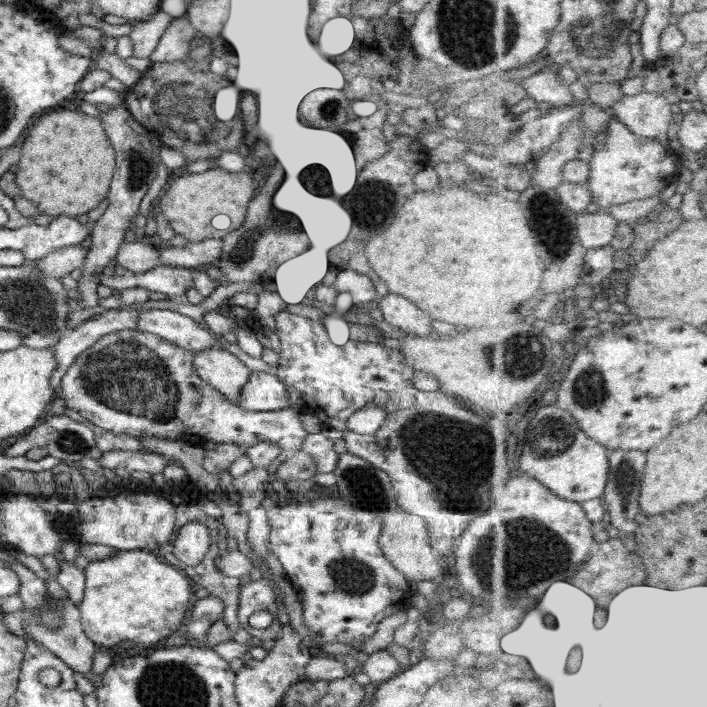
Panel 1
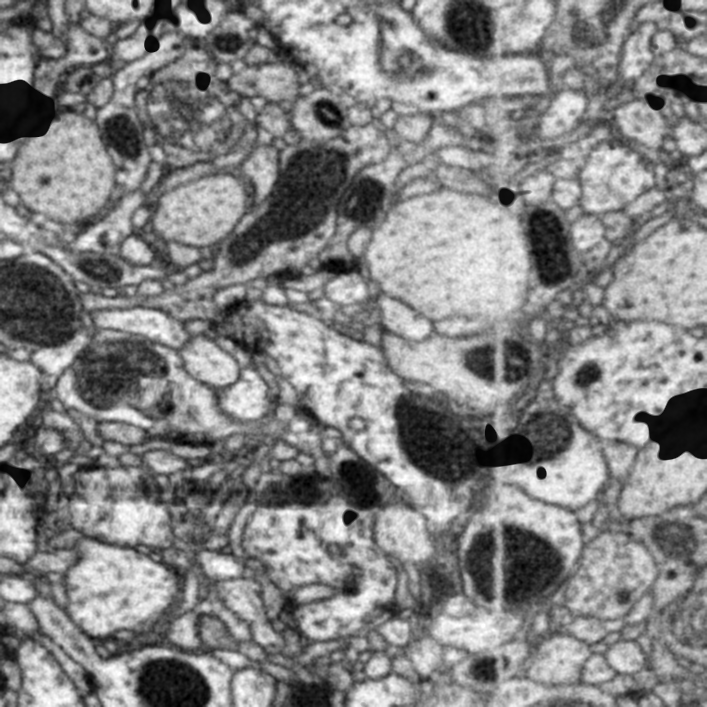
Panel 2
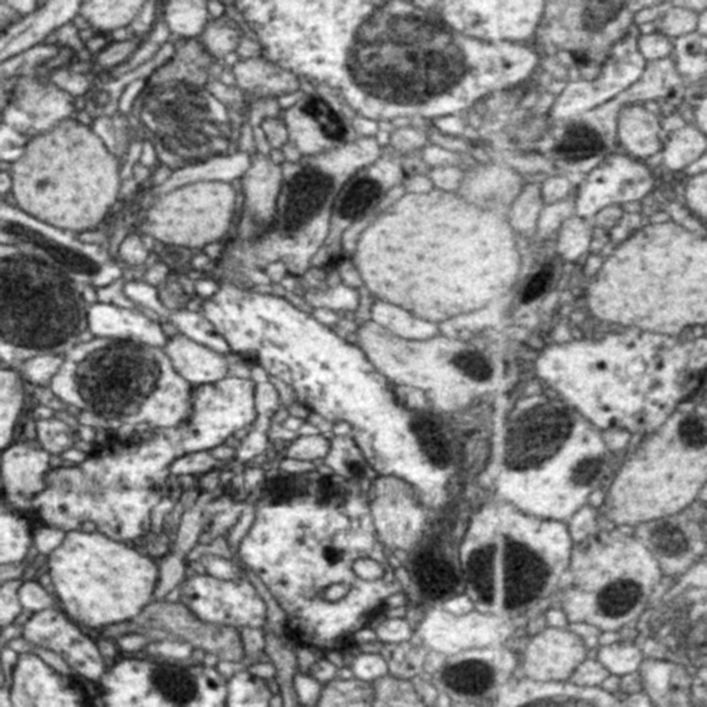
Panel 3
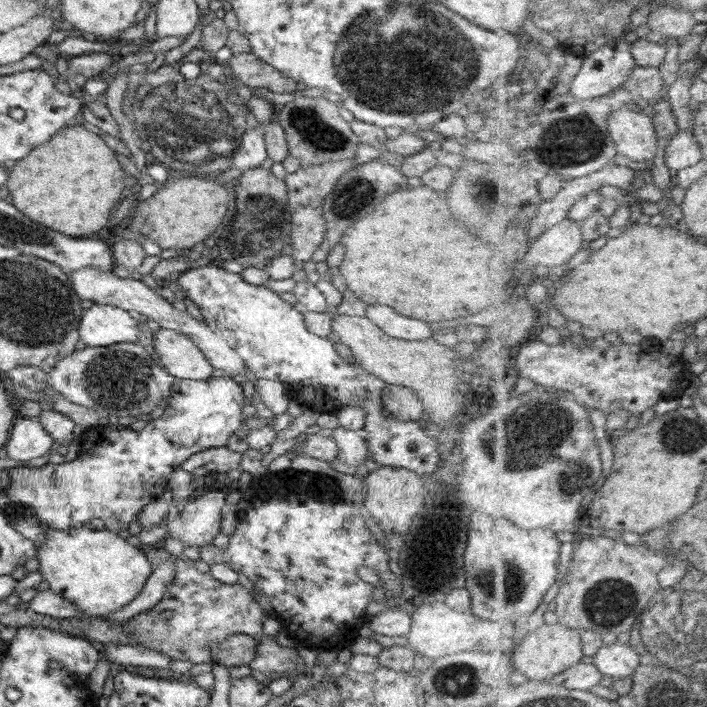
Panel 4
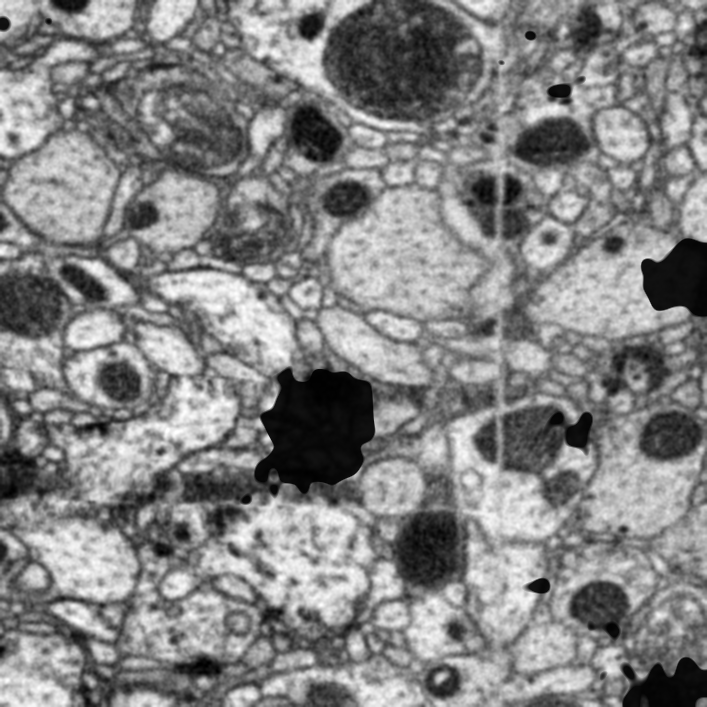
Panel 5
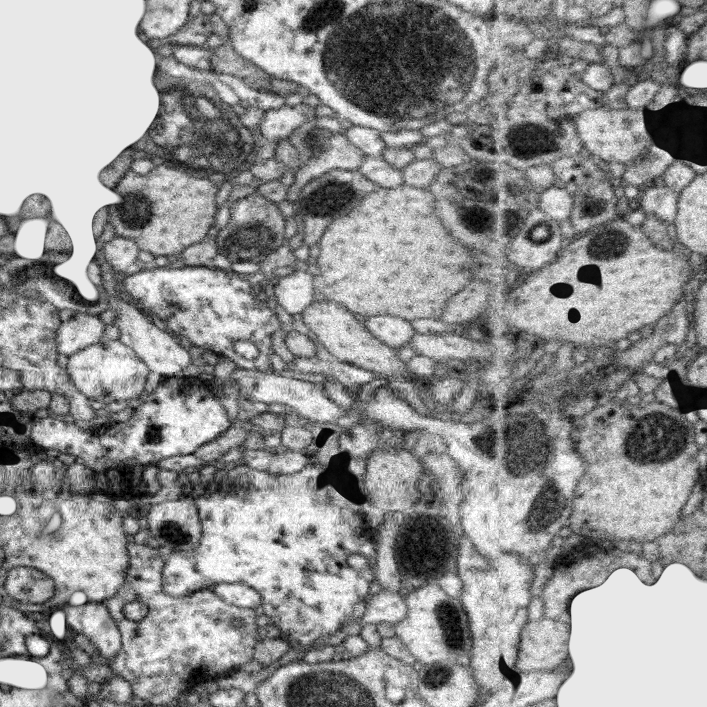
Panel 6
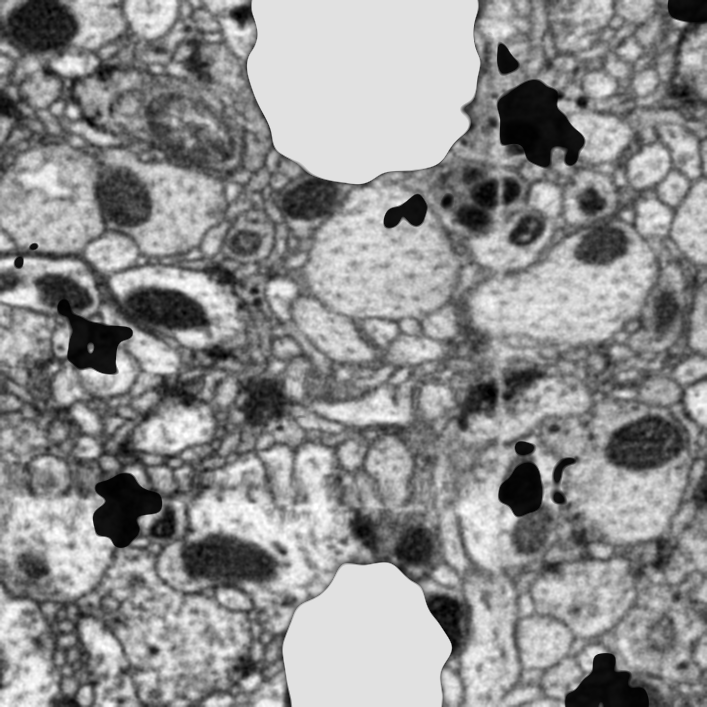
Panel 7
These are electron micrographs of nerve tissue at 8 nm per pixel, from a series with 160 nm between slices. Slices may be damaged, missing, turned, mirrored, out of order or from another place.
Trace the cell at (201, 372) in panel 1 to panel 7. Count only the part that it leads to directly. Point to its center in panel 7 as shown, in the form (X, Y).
(156, 358)

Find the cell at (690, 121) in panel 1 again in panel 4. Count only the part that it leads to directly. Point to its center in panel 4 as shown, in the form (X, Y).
(685, 150)

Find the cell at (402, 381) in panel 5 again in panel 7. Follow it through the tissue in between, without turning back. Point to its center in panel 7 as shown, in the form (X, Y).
(336, 336)

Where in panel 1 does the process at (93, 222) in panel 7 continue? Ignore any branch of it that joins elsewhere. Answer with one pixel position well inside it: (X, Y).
(65, 167)

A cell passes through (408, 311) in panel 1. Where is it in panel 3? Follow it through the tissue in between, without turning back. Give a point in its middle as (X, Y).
(401, 323)

